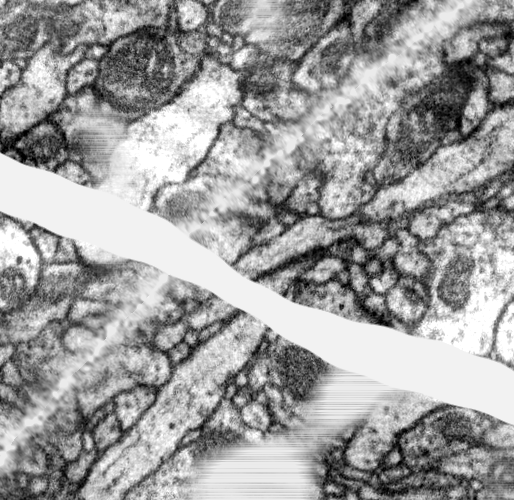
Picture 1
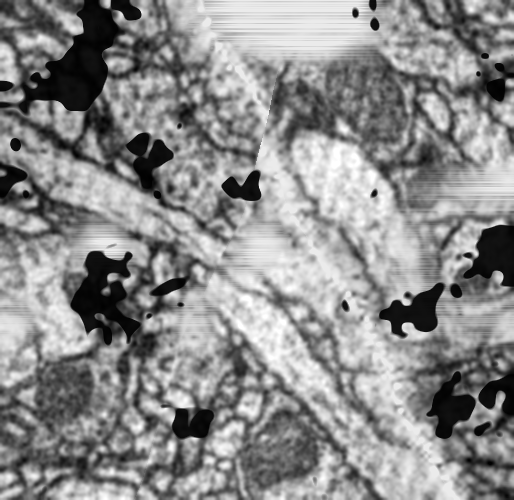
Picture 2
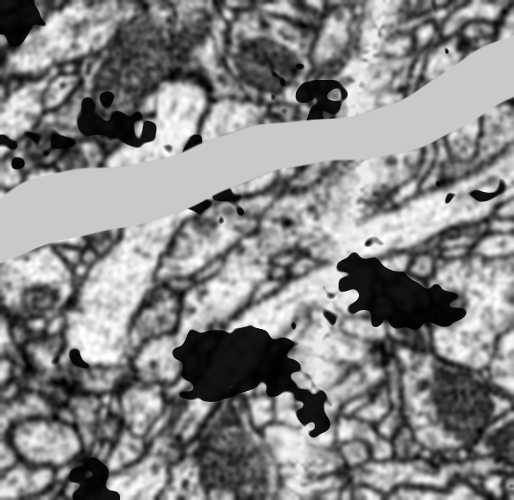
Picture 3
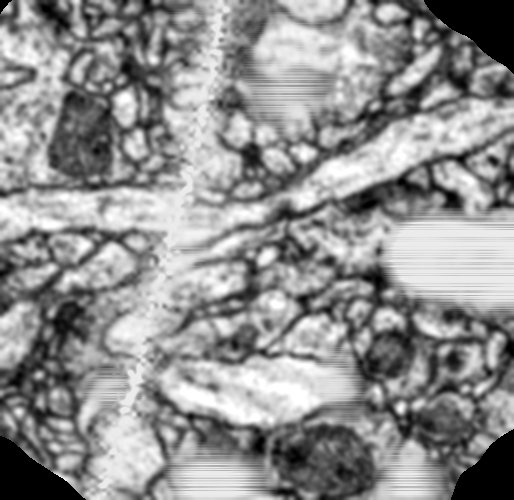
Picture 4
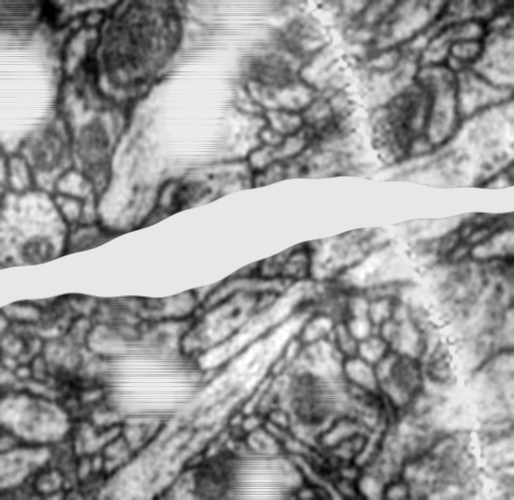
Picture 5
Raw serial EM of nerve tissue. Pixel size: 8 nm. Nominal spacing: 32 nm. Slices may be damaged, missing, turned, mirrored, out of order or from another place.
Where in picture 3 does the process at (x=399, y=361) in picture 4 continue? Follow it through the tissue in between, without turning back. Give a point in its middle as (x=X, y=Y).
(x=270, y=56)

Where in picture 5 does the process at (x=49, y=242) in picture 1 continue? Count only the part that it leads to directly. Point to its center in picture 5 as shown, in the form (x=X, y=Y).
(x=71, y=209)

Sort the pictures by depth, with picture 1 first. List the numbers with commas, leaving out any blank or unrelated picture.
1, 5, 4, 2, 3

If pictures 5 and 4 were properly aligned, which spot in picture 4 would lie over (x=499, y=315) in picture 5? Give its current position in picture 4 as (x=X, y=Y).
(x=363, y=39)

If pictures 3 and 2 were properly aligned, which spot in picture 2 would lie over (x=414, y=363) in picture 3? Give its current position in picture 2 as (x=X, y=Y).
(x=112, y=355)

